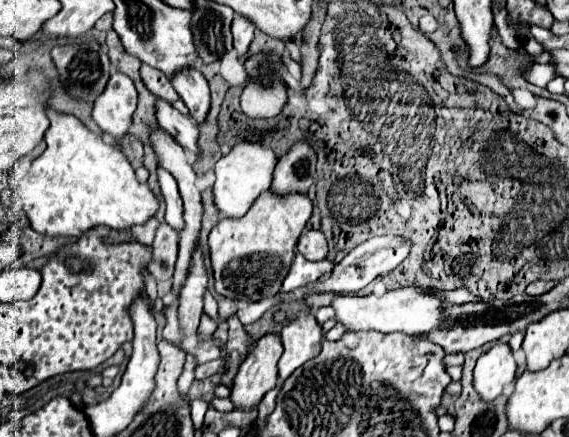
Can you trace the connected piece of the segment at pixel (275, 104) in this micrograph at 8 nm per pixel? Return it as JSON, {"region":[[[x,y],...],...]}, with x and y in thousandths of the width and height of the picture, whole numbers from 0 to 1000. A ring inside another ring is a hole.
{"region":[[[455,119],[431,137],[438,188],[424,215],[424,252],[438,270],[490,265],[504,238],[504,192],[487,169],[497,133],[480,119]]]}

